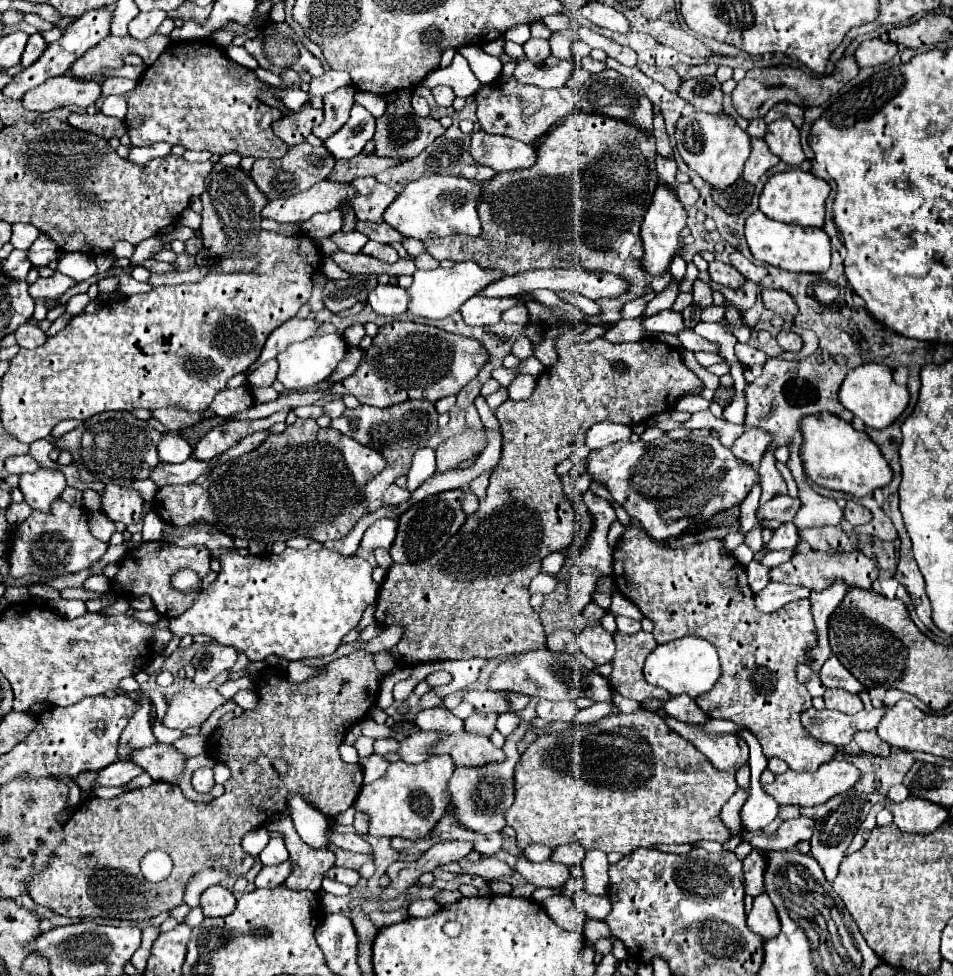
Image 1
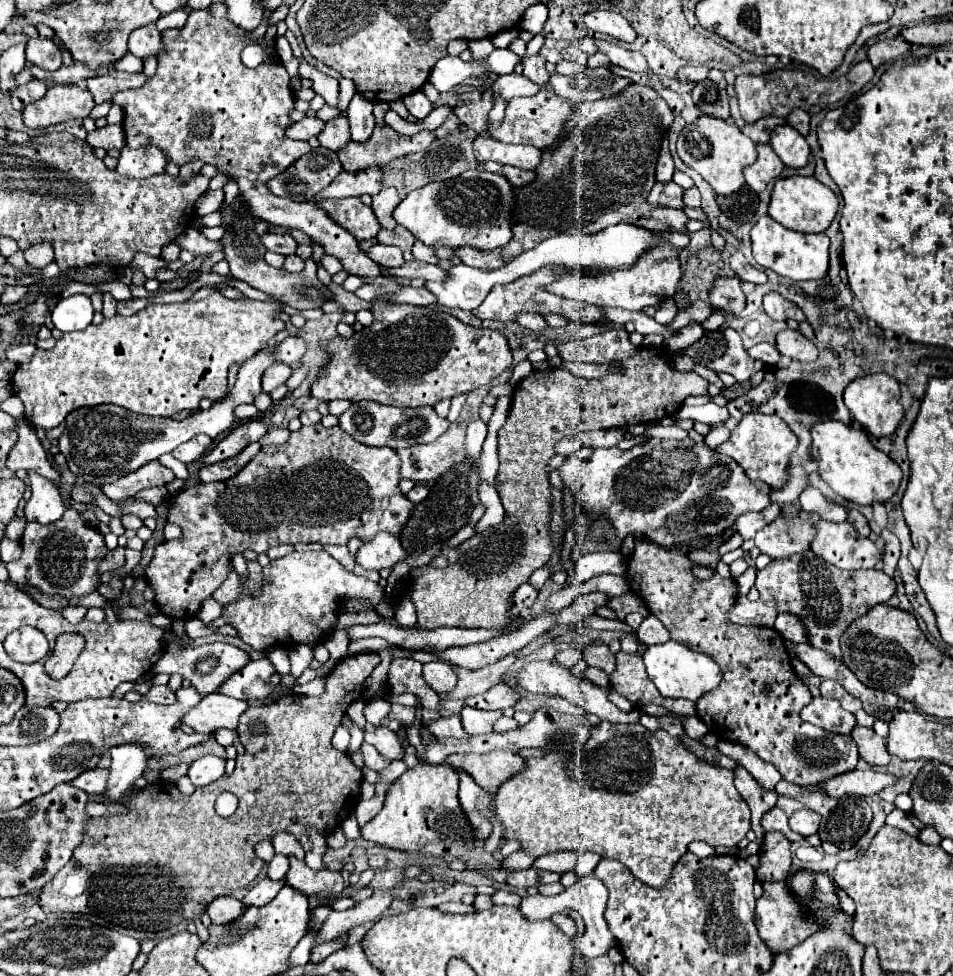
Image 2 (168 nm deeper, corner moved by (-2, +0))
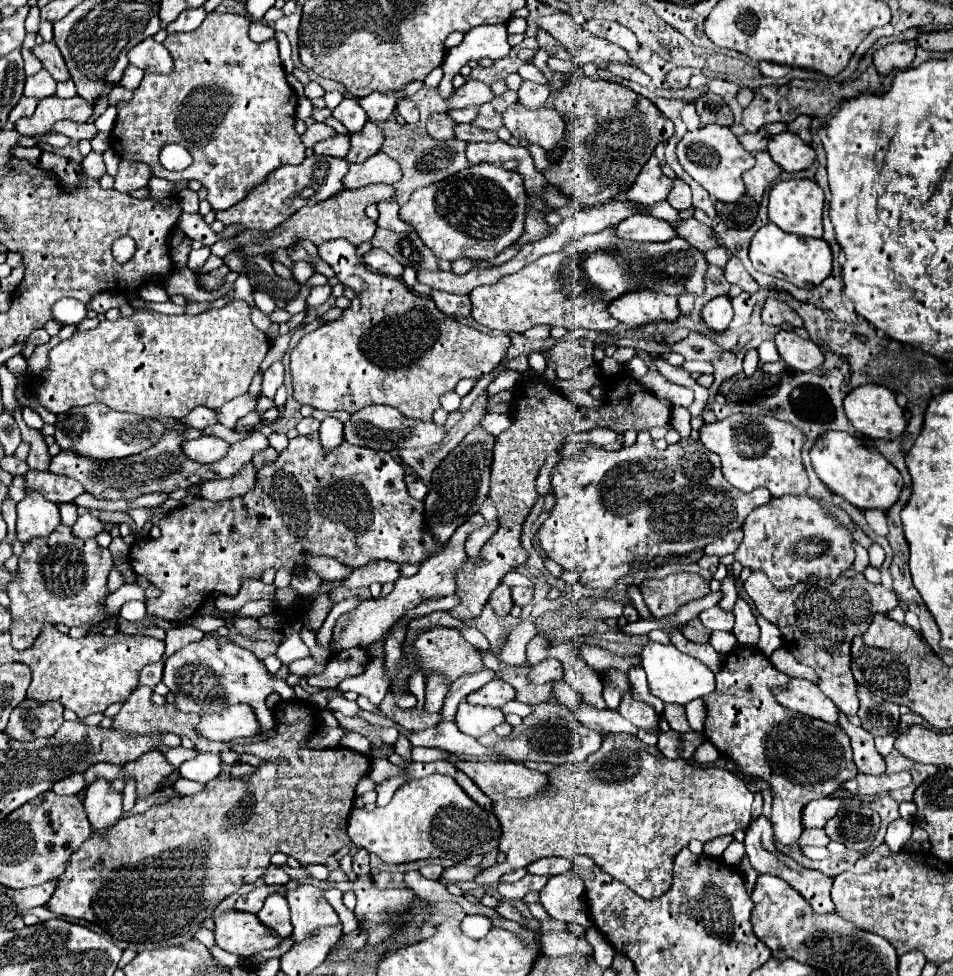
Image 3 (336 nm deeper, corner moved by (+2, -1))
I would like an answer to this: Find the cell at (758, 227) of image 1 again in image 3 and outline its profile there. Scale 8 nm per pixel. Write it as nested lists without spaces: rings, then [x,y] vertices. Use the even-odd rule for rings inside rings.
[[[772,222],[762,226],[754,234],[754,238],[750,242],[750,260],[758,272],[786,280],[798,288],[818,286],[832,270],[832,252],[830,252],[830,246],[826,240],[792,236],[792,234],[782,232]]]

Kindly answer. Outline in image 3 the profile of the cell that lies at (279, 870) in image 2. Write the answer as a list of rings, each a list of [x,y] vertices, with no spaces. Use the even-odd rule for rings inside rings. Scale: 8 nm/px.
[[[270,866],[264,880],[266,880],[266,884],[288,884],[290,876],[286,874],[286,870],[282,866]]]

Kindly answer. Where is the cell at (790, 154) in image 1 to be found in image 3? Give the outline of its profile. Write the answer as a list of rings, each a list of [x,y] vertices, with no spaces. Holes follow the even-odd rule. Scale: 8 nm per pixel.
[[[782,132],[770,138],[768,142],[768,152],[778,162],[786,172],[800,172],[812,166],[816,154],[810,144],[800,140],[798,134],[794,132]]]

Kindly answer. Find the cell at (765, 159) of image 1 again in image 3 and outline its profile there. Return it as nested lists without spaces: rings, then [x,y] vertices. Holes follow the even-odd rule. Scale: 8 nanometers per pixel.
[[[764,150],[764,152],[756,152],[756,166],[750,168],[748,172],[744,172],[744,186],[746,186],[746,194],[752,196],[756,202],[762,200],[764,188],[774,184],[782,172],[782,168],[772,160],[772,156]]]

